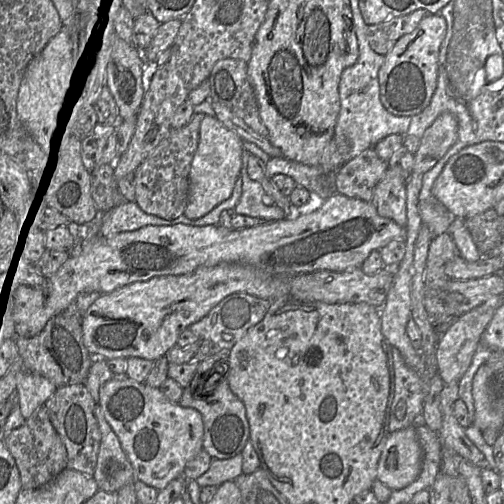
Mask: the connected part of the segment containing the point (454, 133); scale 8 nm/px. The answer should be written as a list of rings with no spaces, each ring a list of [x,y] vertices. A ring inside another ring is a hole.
[[[439,115],[420,138],[420,146],[414,155],[412,172],[424,174],[455,144],[458,138],[458,122],[454,115]]]

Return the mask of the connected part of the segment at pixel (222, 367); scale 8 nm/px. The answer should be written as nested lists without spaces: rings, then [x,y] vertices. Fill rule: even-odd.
[[[221,351],[204,359],[198,364],[195,381],[183,390],[178,402],[183,407],[191,407],[201,413],[204,424],[203,450],[218,459],[231,458],[240,453],[249,439],[245,405],[229,387],[228,370],[227,353]]]

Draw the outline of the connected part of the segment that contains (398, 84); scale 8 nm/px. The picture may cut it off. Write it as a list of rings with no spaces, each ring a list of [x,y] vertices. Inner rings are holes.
[[[438,14],[425,16],[416,29],[402,36],[385,56],[378,72],[380,99],[396,116],[415,116],[429,104],[437,87],[439,52],[447,31],[446,20]]]

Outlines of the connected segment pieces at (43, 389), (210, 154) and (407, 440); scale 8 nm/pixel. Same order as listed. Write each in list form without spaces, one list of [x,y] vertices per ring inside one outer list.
[[[23,370],[16,378],[16,394],[22,416],[28,419],[39,407],[45,405],[57,390],[49,379],[33,372]]]
[[[206,115],[200,125],[197,151],[189,174],[189,198],[183,215],[199,219],[227,200],[240,176],[243,157],[243,139],[226,128],[215,116]]]
[[[415,426],[388,434],[377,465],[377,479],[392,490],[402,489],[419,476],[423,451]]]

